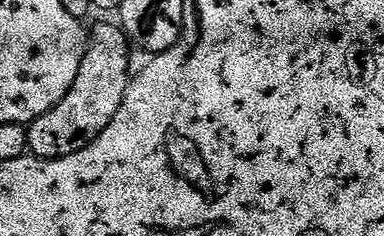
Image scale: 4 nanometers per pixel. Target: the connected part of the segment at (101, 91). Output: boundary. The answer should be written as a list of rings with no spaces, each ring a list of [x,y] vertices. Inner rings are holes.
[[[118,22],[99,23],[90,28],[87,52],[81,61],[77,81],[65,93],[65,97],[49,113],[37,117],[27,127],[27,150],[36,159],[60,159],[69,157],[101,134],[117,117],[121,101],[127,92],[131,71],[133,44]]]

